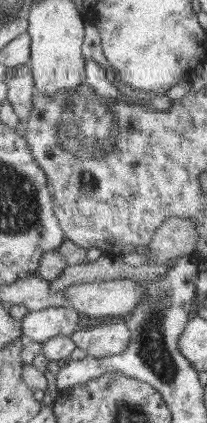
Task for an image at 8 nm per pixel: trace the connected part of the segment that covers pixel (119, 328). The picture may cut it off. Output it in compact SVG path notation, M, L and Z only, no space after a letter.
M105 320L100 325L77 330L71 337L89 358L102 359L122 352L129 344L130 331L126 323Z

